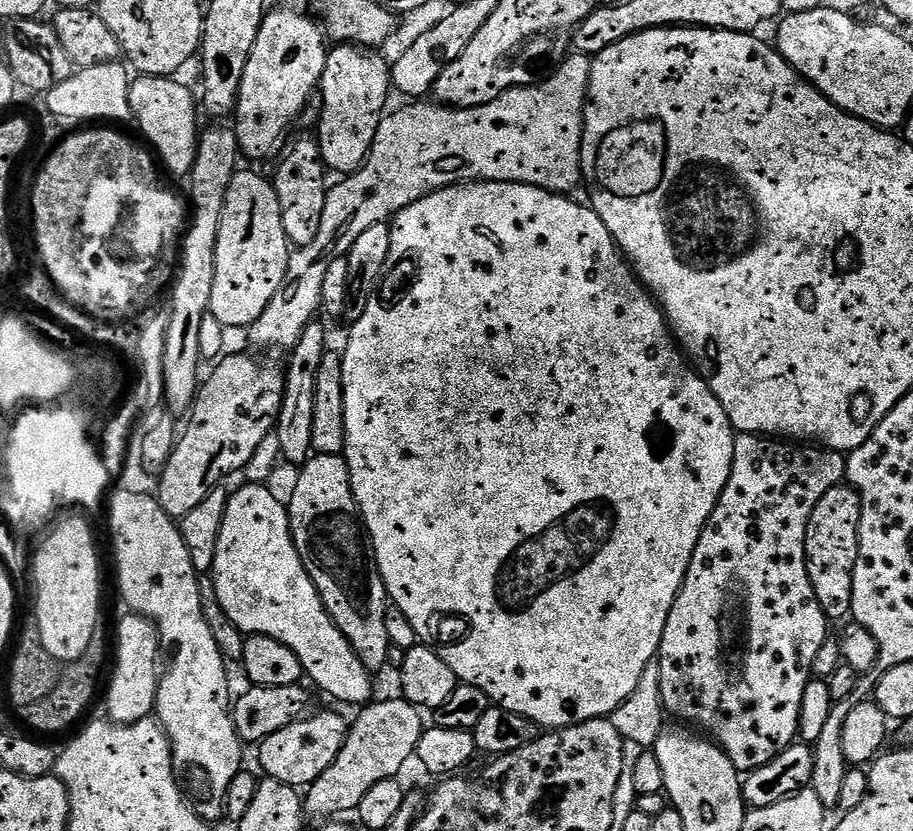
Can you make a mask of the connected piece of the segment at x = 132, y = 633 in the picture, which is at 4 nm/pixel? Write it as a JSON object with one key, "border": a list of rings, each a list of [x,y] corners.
{"border":[[[127,614],[120,620],[120,633],[116,636],[116,669],[112,672],[112,685],[108,688],[107,719],[113,724],[133,724],[149,719],[156,707],[156,691],[161,673],[156,672],[162,649],[160,634],[155,624],[135,614]]]}

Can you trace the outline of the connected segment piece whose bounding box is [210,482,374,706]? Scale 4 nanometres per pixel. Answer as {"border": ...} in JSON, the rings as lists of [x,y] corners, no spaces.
{"border":[[[241,484],[236,493],[233,491],[229,495],[226,514],[222,518],[222,530],[218,534],[218,550],[214,554],[214,566],[210,573],[222,610],[243,634],[274,638],[282,642],[282,646],[294,650],[298,662],[304,667],[304,676],[312,679],[326,695],[333,696],[338,703],[367,705],[373,699],[373,673],[358,658],[348,639],[341,634],[324,609],[322,598],[306,566],[302,566],[302,558],[292,537],[285,501],[279,500],[268,484]]]}

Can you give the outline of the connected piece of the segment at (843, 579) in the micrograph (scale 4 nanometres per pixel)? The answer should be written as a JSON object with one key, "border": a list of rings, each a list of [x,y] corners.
{"border":[[[841,482],[826,494],[822,494],[818,506],[814,506],[814,514],[810,514],[810,522],[806,526],[806,542],[804,557],[808,563],[808,577],[814,586],[814,594],[824,611],[824,617],[830,622],[844,622],[851,617],[852,599],[854,598],[854,566],[858,562],[858,546],[860,545],[860,519],[862,518],[862,502],[855,488]]]}

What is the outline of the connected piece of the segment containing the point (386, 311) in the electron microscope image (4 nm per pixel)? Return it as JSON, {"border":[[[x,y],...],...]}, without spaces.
{"border":[[[478,180],[461,182],[451,188],[439,188],[429,196],[423,196],[418,202],[403,208],[396,213],[391,221],[392,238],[390,254],[386,258],[386,281],[388,285],[377,287],[368,299],[362,318],[352,325],[352,333],[348,336],[348,345],[344,348],[344,360],[335,350],[325,352],[322,366],[318,370],[318,378],[314,381],[314,438],[312,451],[318,456],[343,456],[350,470],[352,493],[360,507],[360,518],[364,521],[364,531],[368,533],[373,552],[376,553],[376,565],[384,579],[389,601],[406,618],[410,618],[410,626],[414,626],[417,641],[433,648],[454,670],[457,681],[461,684],[478,686],[488,695],[489,701],[497,708],[505,708],[514,714],[522,714],[522,718],[530,718],[541,729],[555,730],[569,728],[587,720],[603,720],[611,717],[612,711],[630,694],[634,694],[634,686],[638,686],[638,678],[642,678],[642,670],[651,660],[657,659],[662,642],[662,634],[666,630],[666,618],[670,618],[670,610],[678,598],[681,586],[690,566],[690,558],[694,554],[694,546],[698,546],[698,538],[708,525],[708,519],[716,508],[718,498],[726,486],[732,473],[734,458],[734,442],[737,433],[728,421],[726,410],[718,402],[718,398],[710,390],[710,386],[699,371],[686,359],[685,353],[678,347],[678,341],[668,326],[667,319],[647,288],[640,283],[635,271],[630,267],[623,252],[616,247],[616,240],[606,230],[606,222],[598,218],[598,214],[587,203],[579,204],[568,194],[547,192],[544,188],[535,188],[529,184],[511,184],[497,180]]]}

